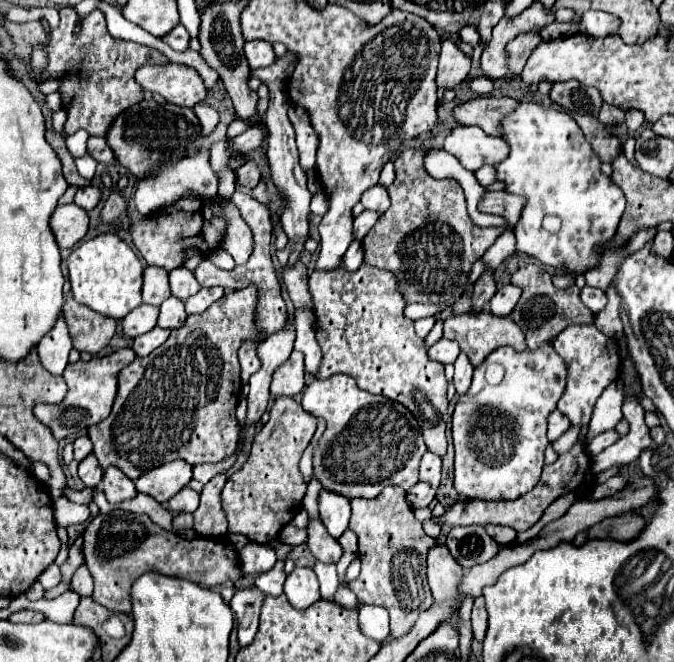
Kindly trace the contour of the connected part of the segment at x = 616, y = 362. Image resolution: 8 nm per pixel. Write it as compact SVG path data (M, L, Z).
M594 324L586 326L568 326L554 338L554 350L566 360L568 364L568 384L564 396L558 402L558 410L568 416L568 420L576 426L586 426L590 422L594 404L602 390L618 378L620 372L620 356L618 344L614 338L604 336Z

